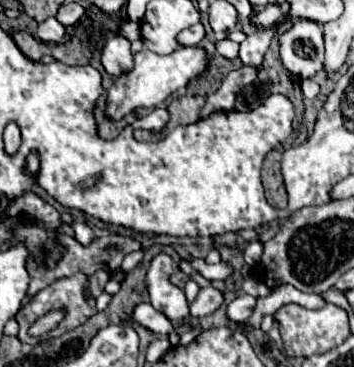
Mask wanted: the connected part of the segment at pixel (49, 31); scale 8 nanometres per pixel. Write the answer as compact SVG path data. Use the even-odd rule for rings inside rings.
M47 18L45 22L39 24L37 36L39 36L43 42L59 44L63 43L66 39L66 29L62 24L57 22L57 18Z

